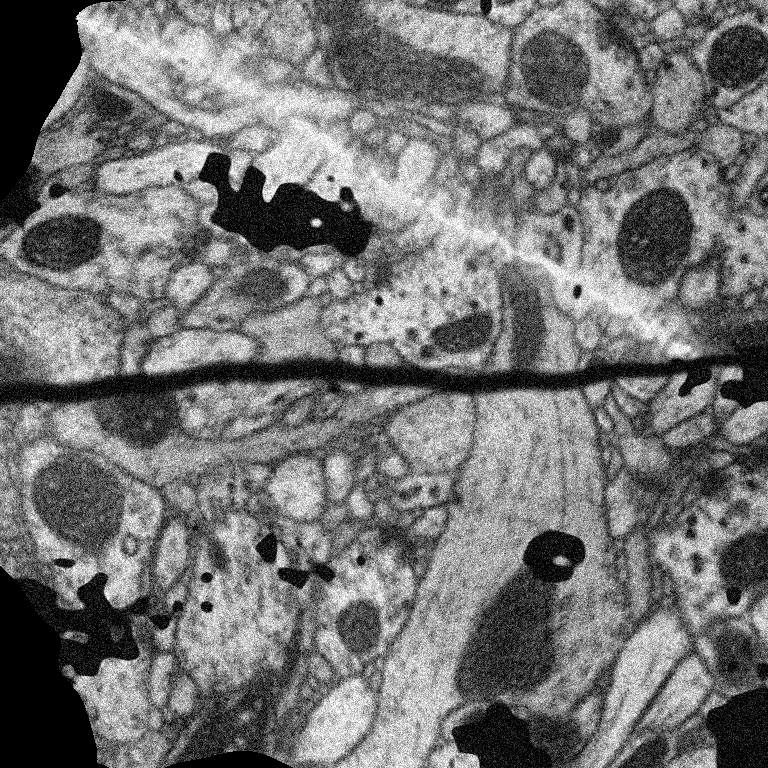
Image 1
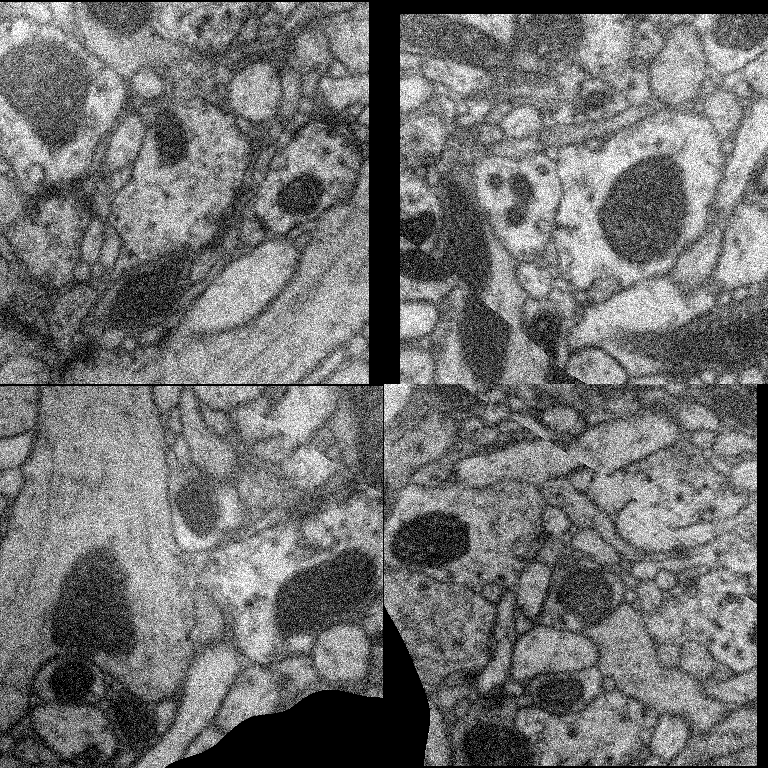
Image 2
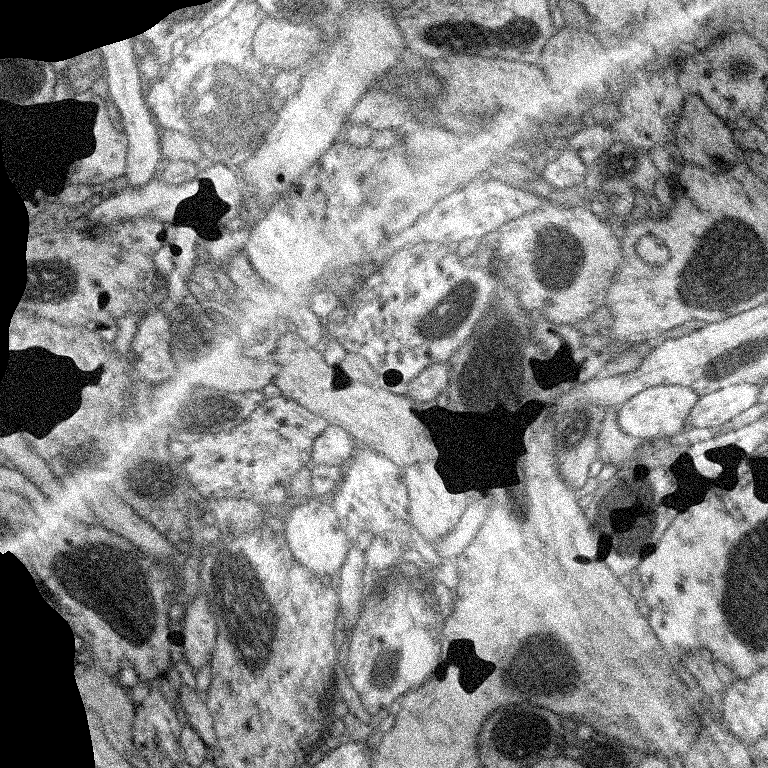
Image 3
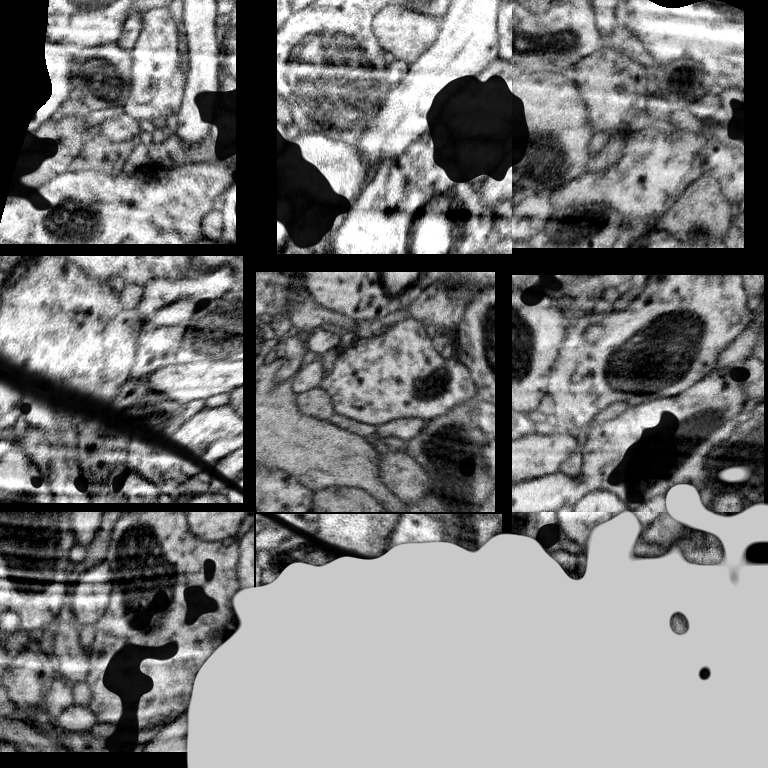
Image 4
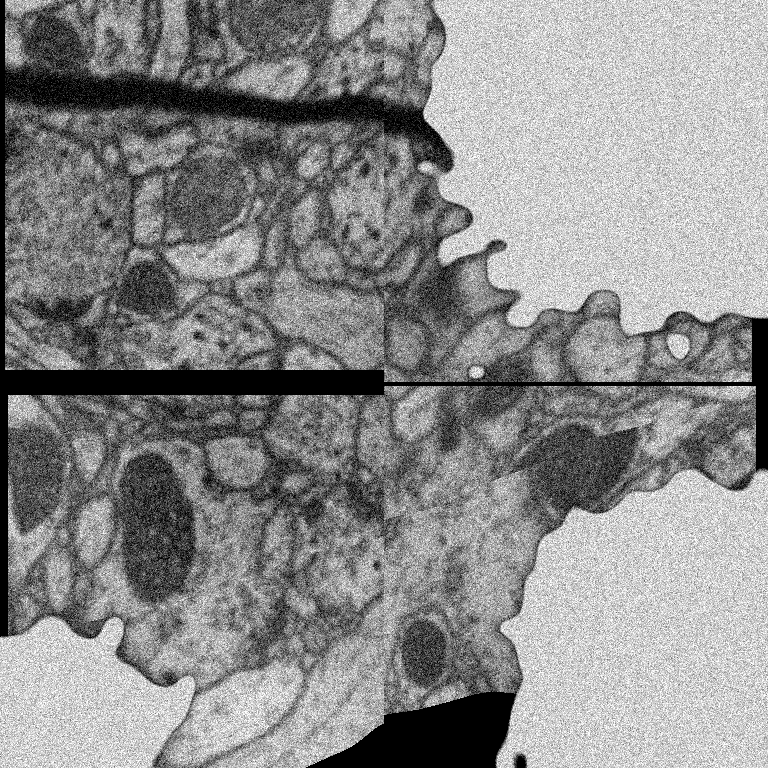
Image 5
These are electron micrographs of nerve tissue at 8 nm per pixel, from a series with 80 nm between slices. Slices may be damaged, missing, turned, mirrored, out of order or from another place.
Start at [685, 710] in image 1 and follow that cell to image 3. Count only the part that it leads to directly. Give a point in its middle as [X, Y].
[752, 709]

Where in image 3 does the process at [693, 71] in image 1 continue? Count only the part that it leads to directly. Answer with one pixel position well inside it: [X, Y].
[705, 139]

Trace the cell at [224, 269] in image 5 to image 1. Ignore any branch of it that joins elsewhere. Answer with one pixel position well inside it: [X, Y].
[189, 357]

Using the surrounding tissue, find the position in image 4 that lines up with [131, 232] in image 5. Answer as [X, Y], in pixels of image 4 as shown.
[132, 361]

